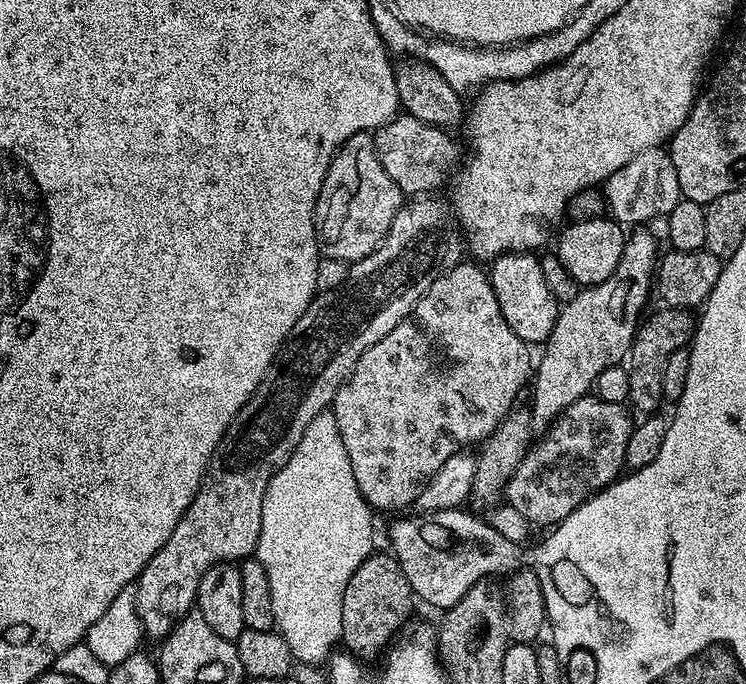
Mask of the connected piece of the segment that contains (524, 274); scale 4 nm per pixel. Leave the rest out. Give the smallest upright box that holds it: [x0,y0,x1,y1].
[490,252,558,345]

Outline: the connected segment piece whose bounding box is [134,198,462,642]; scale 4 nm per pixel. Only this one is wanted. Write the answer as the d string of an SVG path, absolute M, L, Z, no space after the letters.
M416 198L401 206L386 238L382 238L380 245L369 256L355 261L349 267L343 284L312 297L306 314L294 322L294 330L274 358L258 390L254 390L248 403L240 405L223 442L210 458L208 471L204 473L204 481L200 484L194 502L190 502L178 526L174 526L172 537L165 542L162 550L158 550L158 554L154 554L154 558L150 558L134 585L136 612L140 616L143 635L148 640L163 641L165 636L172 633L177 622L193 611L202 578L213 564L239 562L255 553L262 530L262 498L266 498L266 486L270 486L270 478L274 478L274 474L286 466L298 442L302 442L306 426L310 426L316 415L331 405L358 358L362 358L362 354L366 354L374 342L386 338L386 334L394 330L402 318L410 315L422 294L434 286L440 275L461 263L462 232L458 221L445 201L443 204L440 200L432 199L436 198Z

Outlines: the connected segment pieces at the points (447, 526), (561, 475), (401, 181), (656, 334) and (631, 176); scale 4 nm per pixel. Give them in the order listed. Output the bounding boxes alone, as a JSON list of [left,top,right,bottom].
[[388,508,525,608],[503,394,634,526],[372,114,462,198],[624,307,695,414],[602,147,682,226]]

